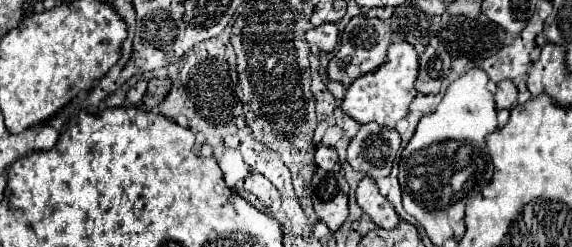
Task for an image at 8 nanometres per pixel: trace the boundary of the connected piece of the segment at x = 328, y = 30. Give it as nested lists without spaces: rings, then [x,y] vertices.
[[[324,23],[306,33],[310,45],[316,45],[320,51],[334,51],[338,43],[338,29],[334,23]]]

